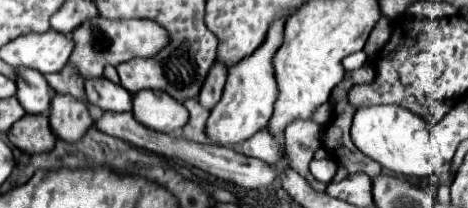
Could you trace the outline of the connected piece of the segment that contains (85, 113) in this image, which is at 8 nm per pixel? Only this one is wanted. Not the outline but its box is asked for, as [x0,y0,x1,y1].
[49,94,93,142]

